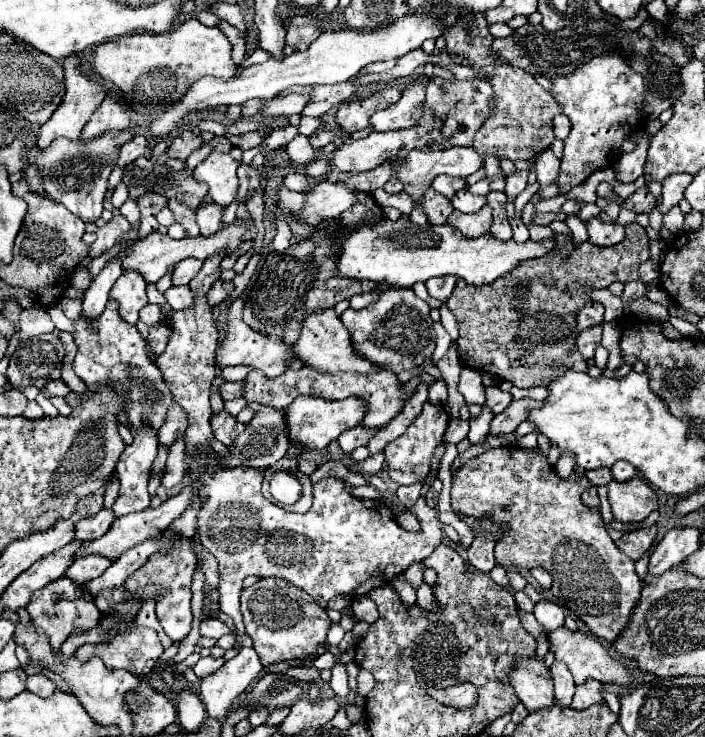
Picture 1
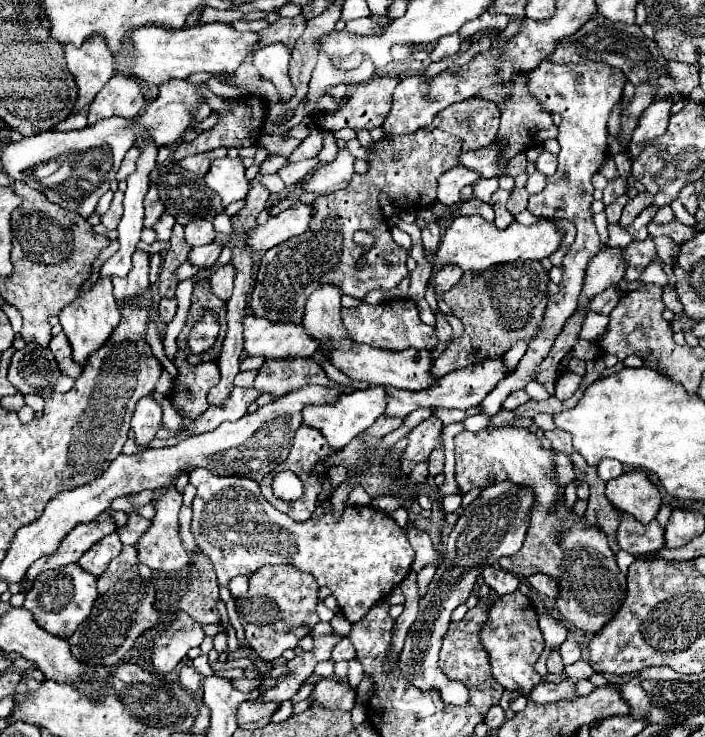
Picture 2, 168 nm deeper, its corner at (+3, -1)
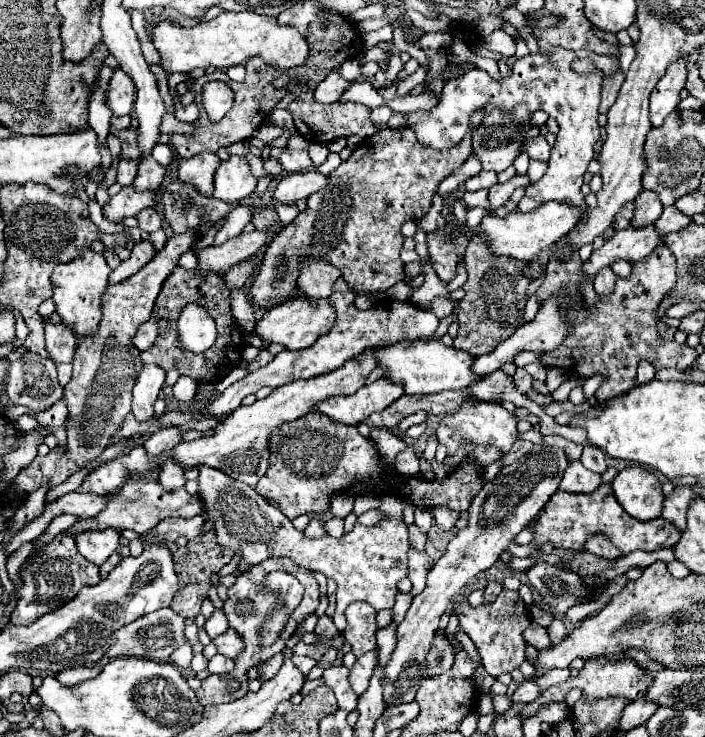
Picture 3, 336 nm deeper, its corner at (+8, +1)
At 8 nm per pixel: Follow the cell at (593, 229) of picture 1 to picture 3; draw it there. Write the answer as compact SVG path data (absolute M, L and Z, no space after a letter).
M642 191L634 203L636 203L636 211L634 211L634 219L632 219L634 229L654 225L658 221L658 217L662 215L662 203L658 201L658 193Z

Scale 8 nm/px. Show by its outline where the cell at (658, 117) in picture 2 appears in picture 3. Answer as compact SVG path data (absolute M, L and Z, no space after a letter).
M676 61L670 71L658 81L654 93L650 95L650 121L652 127L660 127L664 119L680 103L680 91L686 83L686 61Z

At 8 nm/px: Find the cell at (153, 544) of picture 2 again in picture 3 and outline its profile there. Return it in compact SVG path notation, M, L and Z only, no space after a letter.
M162 465L162 473L160 473L158 481L166 491L176 491L176 489L184 487L184 483L186 483L184 469L180 465Z

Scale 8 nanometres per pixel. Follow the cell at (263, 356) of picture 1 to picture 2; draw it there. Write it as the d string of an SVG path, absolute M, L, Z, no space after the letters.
M247 315L245 325L245 351L249 355L265 355L267 359L279 357L311 357L321 341L307 335L303 325L273 323L263 317Z

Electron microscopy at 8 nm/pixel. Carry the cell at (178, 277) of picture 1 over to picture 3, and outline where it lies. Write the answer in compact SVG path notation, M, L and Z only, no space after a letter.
M236 205L234 211L228 215L226 223L216 233L216 239L214 239L212 245L222 245L224 241L228 241L234 235L238 235L244 229L244 225L250 221L250 217L252 217L252 213L250 213L250 207L248 205Z

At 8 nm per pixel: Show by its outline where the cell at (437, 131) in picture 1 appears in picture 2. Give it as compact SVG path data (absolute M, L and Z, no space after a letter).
M341 149L337 159L333 163L319 165L303 183L301 189L315 193L315 195L327 195L335 193L349 185L355 169L353 169L355 157L349 153L349 149Z

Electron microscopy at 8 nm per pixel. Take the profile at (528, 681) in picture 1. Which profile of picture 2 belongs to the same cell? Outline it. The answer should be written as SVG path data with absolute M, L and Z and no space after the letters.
M519 589L513 593L507 593L499 597L491 609L489 617L485 621L485 627L479 631L479 639L489 653L491 673L497 683L501 683L509 691L521 691L525 697L533 689L535 683L543 681L541 675L535 671L535 663L539 655L545 649L545 639L541 635L539 623L537 623L537 611L527 595L523 595Z

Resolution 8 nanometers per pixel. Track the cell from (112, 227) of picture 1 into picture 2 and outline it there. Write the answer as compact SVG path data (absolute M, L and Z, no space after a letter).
M117 190L114 192L115 197L113 197L113 201L111 201L111 207L109 207L109 211L105 213L105 215L101 215L101 223L107 227L107 229L117 229L117 225L119 225L119 219L121 219L121 215L123 215L123 192Z

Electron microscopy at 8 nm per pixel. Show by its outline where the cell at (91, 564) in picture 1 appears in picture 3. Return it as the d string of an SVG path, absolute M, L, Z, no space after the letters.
M104 529L104 531L90 531L82 533L76 537L78 551L82 557L92 561L94 565L102 565L120 545L120 533L114 529Z

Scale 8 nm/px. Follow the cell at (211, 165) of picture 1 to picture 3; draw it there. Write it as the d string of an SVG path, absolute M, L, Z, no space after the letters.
M230 155L228 161L222 161L218 171L214 173L214 197L226 203L238 203L248 197L256 187L256 179L252 177L248 163L244 157Z

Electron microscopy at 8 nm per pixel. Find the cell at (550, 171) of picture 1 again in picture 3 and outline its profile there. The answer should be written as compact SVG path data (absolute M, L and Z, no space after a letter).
M534 137L530 143L528 143L528 155L530 159L536 159L536 161L542 161L542 163L548 163L548 157L550 157L550 145L544 137Z

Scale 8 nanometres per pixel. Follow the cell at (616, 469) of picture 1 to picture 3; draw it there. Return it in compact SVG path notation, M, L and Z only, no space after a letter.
M590 445L584 447L584 453L582 453L580 461L582 461L582 465L584 465L586 469L590 469L590 471L594 471L594 473L600 473L600 475L608 469L606 455L602 453L602 449L594 449L594 447L590 447Z

